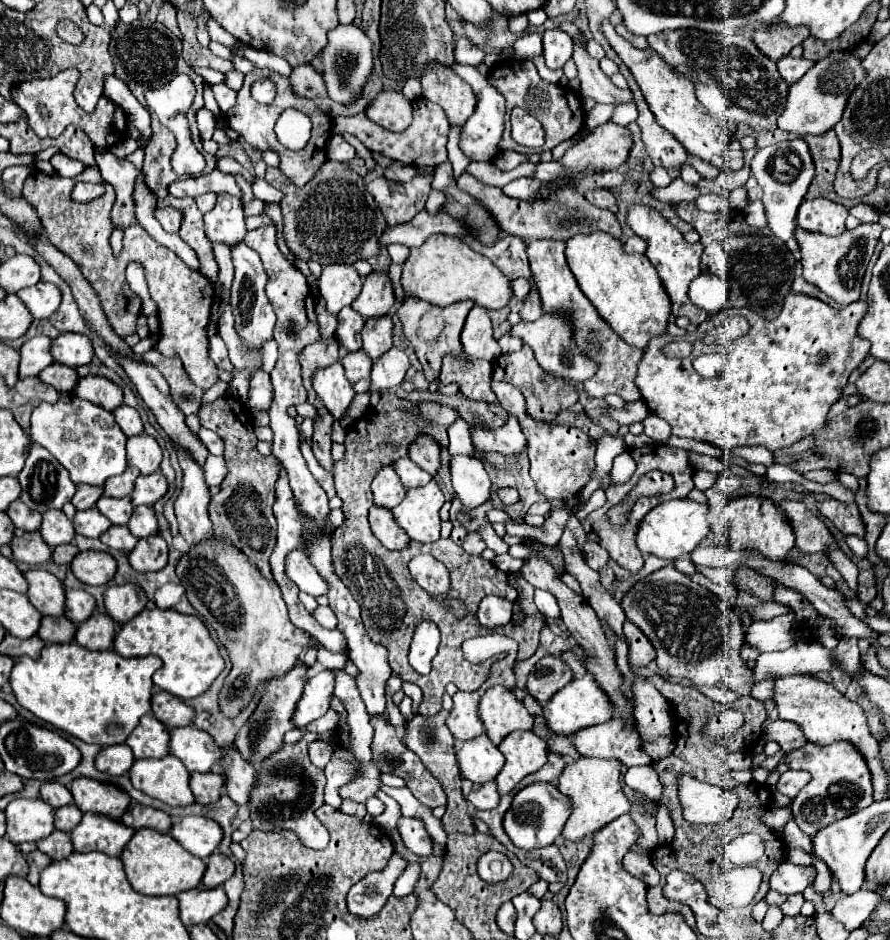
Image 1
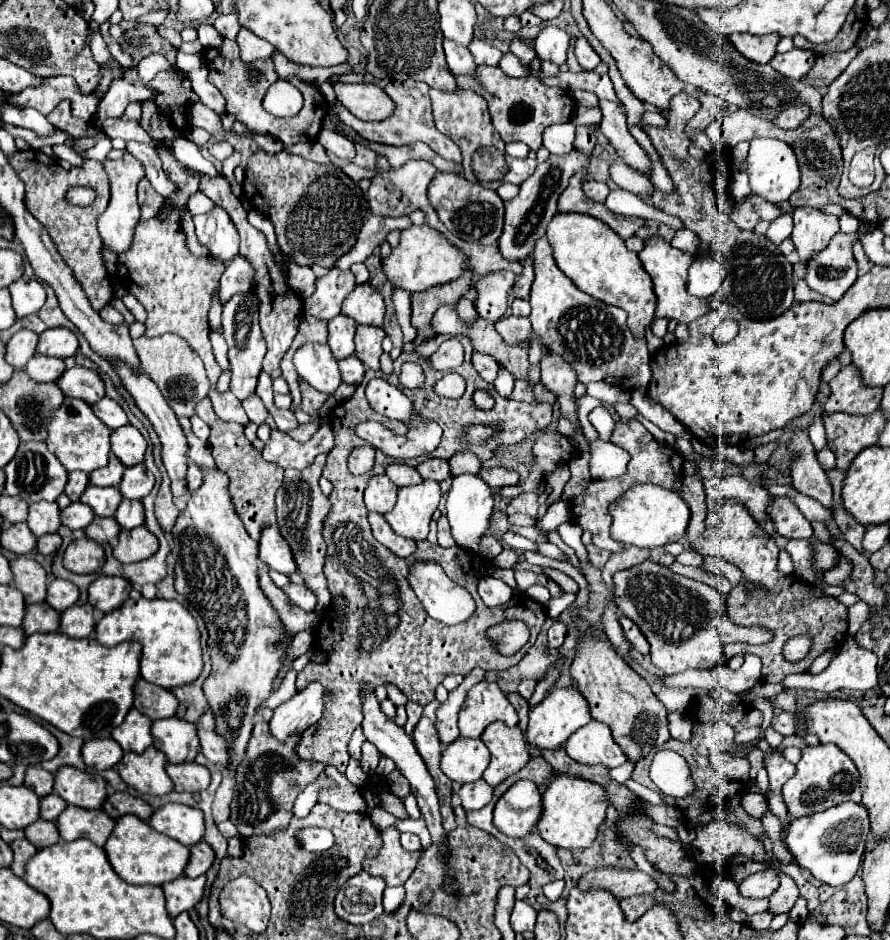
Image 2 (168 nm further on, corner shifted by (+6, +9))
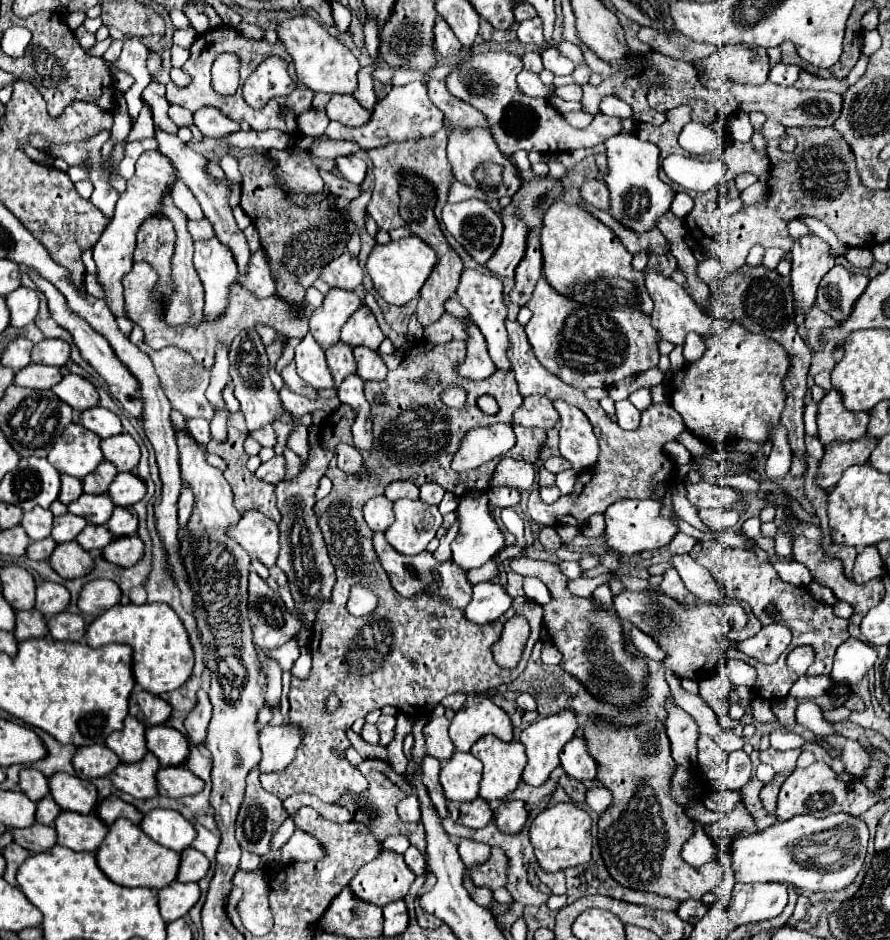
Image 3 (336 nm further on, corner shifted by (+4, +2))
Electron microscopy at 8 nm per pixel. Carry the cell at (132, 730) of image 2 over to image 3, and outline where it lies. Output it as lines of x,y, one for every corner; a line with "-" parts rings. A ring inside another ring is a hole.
127,715
125,727
121,731
115,731
107,737
107,747
111,747
121,761
125,763
137,763
147,753
147,741
145,741
145,725
139,723
139,719

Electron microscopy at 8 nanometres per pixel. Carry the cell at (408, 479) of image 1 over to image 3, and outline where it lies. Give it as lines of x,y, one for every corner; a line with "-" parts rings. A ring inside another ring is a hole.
393,481
385,489
385,497
391,499
391,501
403,499
403,497
407,497
407,499
419,499
419,489
413,483
409,483
409,481

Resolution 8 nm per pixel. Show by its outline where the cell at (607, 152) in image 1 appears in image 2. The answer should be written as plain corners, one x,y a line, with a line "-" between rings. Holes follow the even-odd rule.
573,150
565,156
551,154
543,164
537,164
535,172
519,186
519,194
513,200
505,202
505,226
503,226
503,234
497,242
499,252
505,260
521,262
521,260
525,260
525,256
529,256
533,252
535,242
545,236
545,228
547,228
549,220
557,214
557,200
559,200
561,192
567,188
569,178
579,168
587,168
587,166
589,166
589,158
585,158
577,150

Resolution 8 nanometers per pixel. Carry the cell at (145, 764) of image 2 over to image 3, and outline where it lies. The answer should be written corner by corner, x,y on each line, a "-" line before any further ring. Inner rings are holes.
147,753
145,759
137,763
119,763
109,773
109,779
119,791
129,793
135,799
153,799
159,795
155,777
157,771
159,771
159,761
155,759
155,755

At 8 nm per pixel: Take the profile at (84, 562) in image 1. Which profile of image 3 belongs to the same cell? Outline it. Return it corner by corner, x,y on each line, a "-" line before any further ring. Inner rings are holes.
69,541
69,543
61,543
51,559
49,559
51,567
63,577
63,579
77,579
77,577
85,577
87,573
93,571
95,561
93,557
83,551
83,547
79,547
79,543

